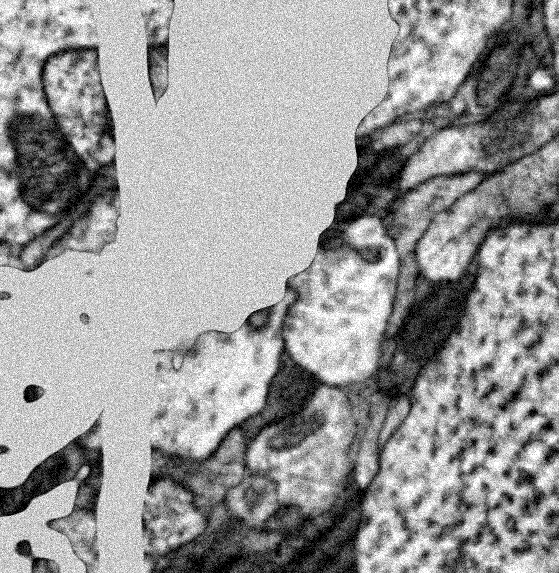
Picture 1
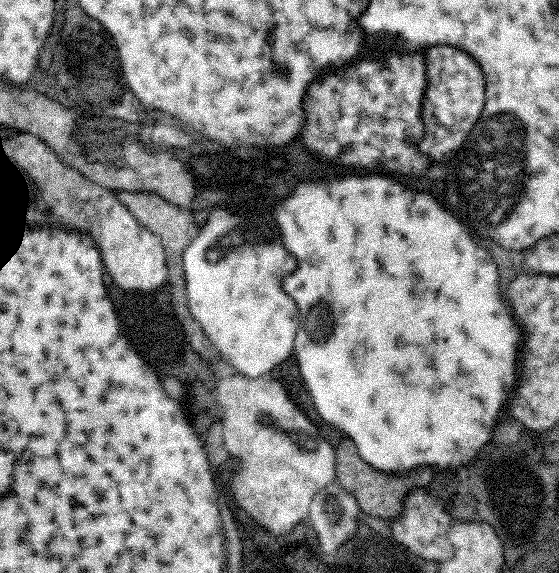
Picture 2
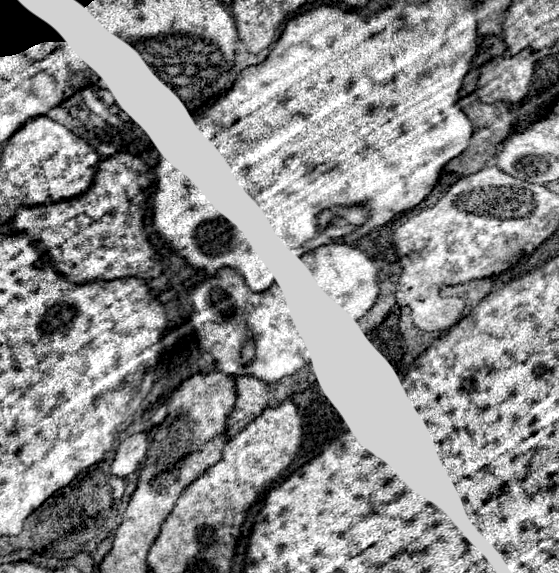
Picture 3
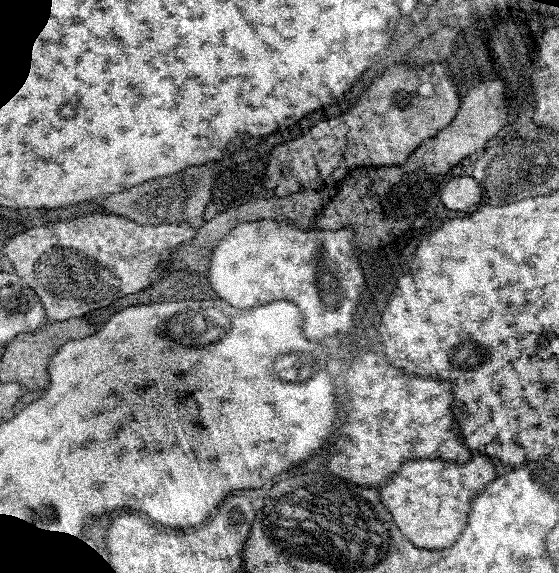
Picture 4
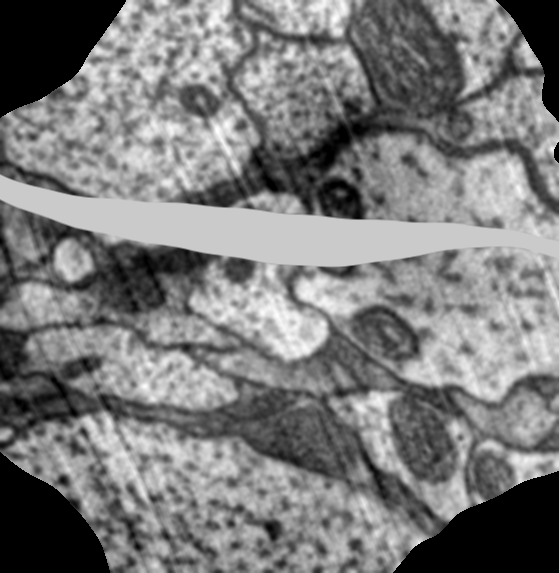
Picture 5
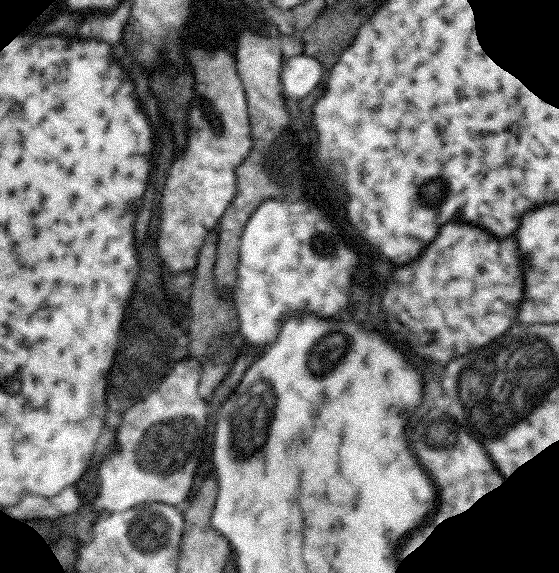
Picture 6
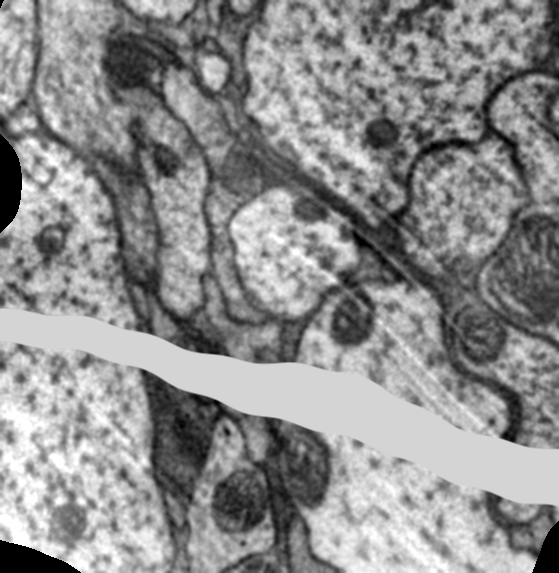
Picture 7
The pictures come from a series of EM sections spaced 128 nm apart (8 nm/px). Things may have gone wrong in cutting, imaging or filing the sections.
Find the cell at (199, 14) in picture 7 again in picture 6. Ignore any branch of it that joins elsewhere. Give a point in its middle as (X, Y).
(288, 23)

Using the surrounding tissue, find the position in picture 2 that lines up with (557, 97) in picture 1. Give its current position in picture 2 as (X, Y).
(27, 98)

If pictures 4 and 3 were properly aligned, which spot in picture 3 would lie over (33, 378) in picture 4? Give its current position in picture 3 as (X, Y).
(477, 101)

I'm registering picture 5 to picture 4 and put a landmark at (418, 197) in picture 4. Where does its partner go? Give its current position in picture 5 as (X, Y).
(112, 286)

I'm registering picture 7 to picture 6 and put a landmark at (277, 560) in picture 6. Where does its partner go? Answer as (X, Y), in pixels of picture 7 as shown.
(382, 561)

